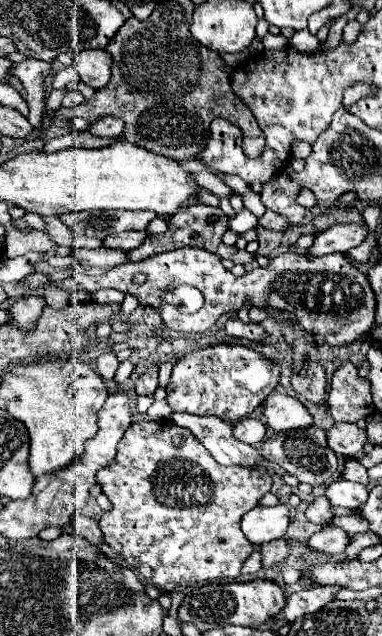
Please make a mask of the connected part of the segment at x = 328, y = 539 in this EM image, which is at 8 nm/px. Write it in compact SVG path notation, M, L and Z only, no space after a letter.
M329 524L311 536L307 546L311 550L319 550L325 554L339 554L339 552L345 552L349 544L351 544L351 536L345 530L341 530L339 526Z

